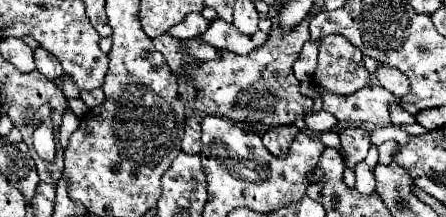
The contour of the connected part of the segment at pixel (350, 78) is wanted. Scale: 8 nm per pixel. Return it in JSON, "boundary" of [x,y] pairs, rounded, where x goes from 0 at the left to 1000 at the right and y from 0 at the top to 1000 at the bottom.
{"boundary":[[[735,161],[715,198],[715,290],[702,382],[742,429],[796,429],[827,392],[814,244],[767,161]]]}

